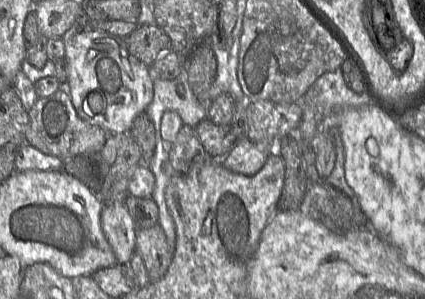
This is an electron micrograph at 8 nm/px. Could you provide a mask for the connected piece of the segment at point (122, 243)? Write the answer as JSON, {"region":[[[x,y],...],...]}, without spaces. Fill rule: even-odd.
{"region":[[[125,203],[103,205],[101,226],[118,263],[128,263],[135,252],[137,230]]]}

